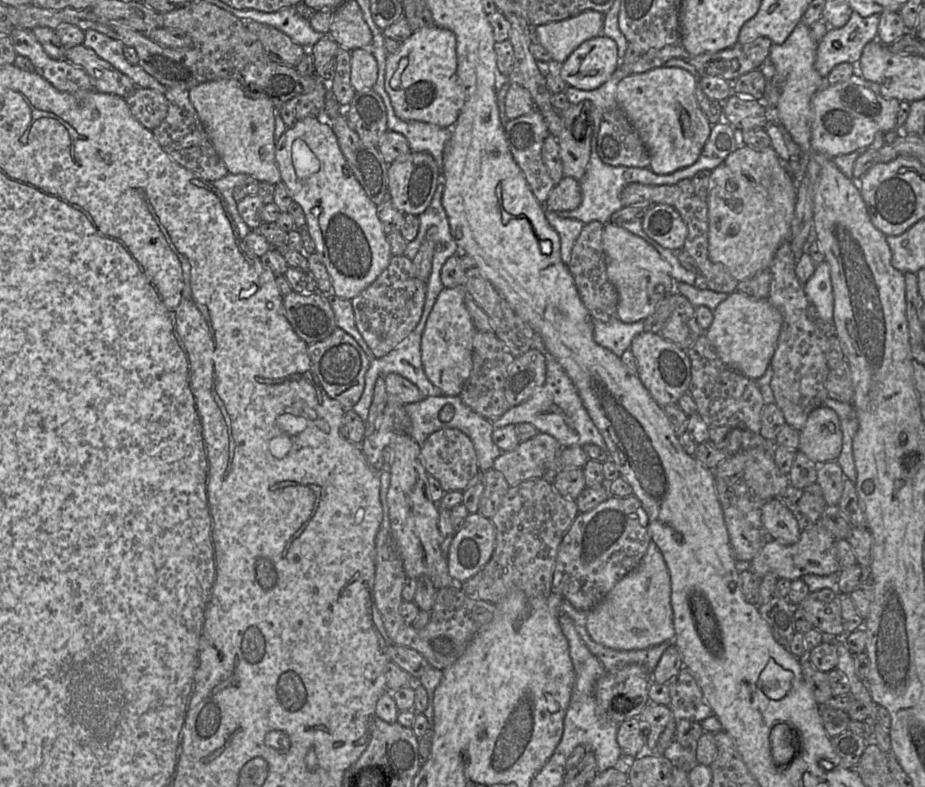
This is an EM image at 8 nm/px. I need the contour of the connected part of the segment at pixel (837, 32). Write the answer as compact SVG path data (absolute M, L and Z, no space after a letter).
M852 11L849 21L841 28L829 28L818 43L815 69L827 77L838 64L858 64L867 43L877 39L880 14L862 17Z

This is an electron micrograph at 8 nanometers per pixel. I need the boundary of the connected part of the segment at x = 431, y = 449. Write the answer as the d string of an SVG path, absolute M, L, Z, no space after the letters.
M443 428L428 436L421 446L420 456L428 475L434 476L447 491L464 491L480 472L471 439L455 428Z

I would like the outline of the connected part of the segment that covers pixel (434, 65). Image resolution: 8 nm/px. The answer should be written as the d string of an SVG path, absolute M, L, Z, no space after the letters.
M437 25L414 31L396 52L387 55L384 87L399 118L452 128L465 102L465 89L457 73L455 34Z

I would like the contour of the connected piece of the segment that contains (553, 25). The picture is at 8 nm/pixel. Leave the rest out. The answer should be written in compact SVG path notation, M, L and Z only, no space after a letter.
M586 10L574 17L539 25L534 28L534 40L551 55L552 60L563 64L584 41L602 35L605 15Z

